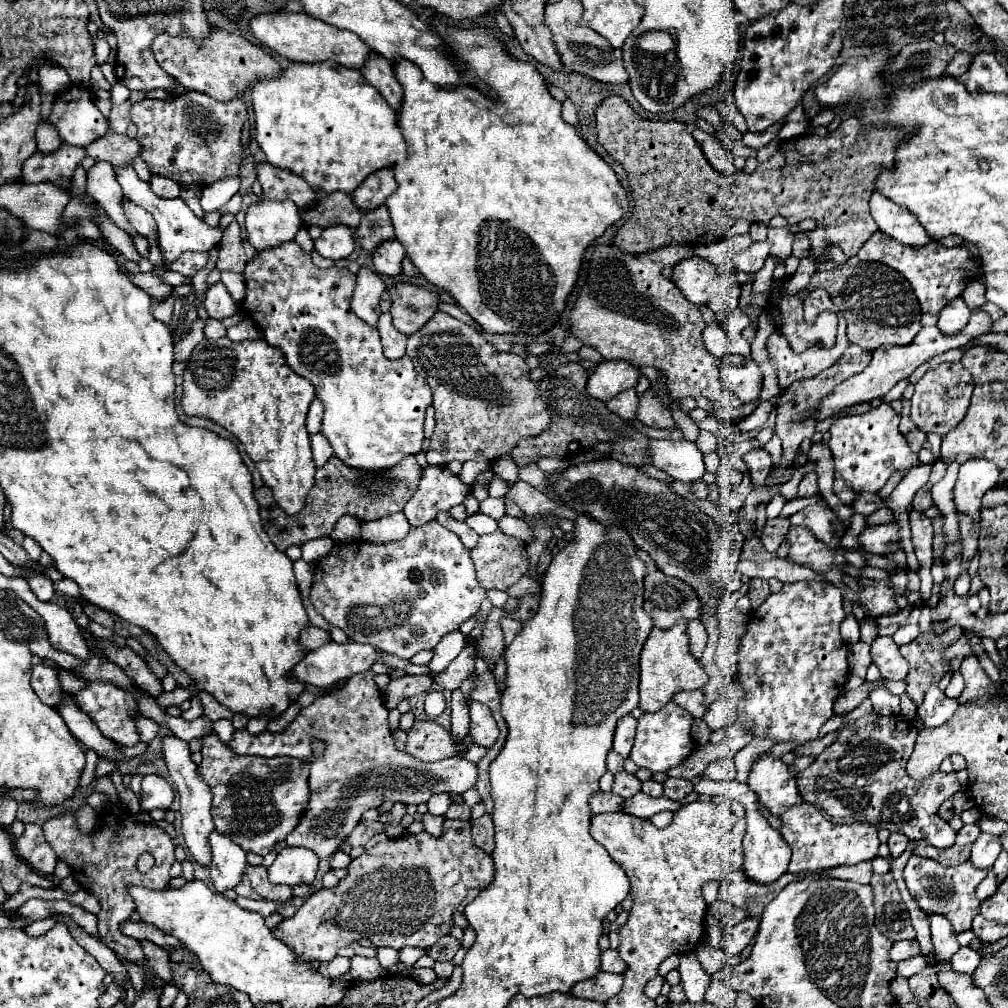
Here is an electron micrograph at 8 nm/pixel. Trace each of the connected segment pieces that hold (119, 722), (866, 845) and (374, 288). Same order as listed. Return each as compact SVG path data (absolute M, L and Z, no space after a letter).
M88 682L86 688L82 692L76 694L76 700L78 700L78 706L88 712L88 716L92 716L92 720L96 722L96 726L100 728L100 732L122 744L122 746L136 746L140 742L138 738L138 732L136 732L136 726L132 722L132 712L136 712L136 698L133 694L130 694L125 689L118 688L118 686L112 686L112 682Z
M806 802L784 812L780 834L792 848L792 860L788 866L788 872L792 874L820 874L838 866L854 866L878 856L878 830L872 824L834 824L826 820L816 806Z
M370 268L358 270L358 282L352 296L352 310L360 320L364 320L370 326L378 324L378 316L380 316L378 302L384 290L386 290L386 284L374 270Z

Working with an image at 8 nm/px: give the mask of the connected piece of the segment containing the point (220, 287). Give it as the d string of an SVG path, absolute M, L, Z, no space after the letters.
M222 282L208 288L204 308L210 314L210 318L216 318L216 320L238 314L238 304L234 302L232 294L226 290L226 286Z

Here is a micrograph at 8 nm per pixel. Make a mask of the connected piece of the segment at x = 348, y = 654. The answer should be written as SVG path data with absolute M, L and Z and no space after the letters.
M330 642L330 644L324 644L322 648L318 650L312 650L308 652L292 670L290 670L290 676L298 682L308 682L308 684L314 684L314 686L322 686L322 688L328 688L332 686L334 682L338 680L344 680L344 678L350 678L354 674L360 674L360 672L366 672L370 670L370 666L376 662L376 648L372 648L370 644L358 644L358 642L348 642L348 644L336 644L336 642Z

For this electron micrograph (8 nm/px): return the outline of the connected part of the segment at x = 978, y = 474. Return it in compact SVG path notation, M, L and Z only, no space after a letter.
M966 460L960 466L960 474L954 486L954 502L956 510L962 514L970 514L976 522L980 520L980 500L986 490L998 484L1000 470L996 464L988 460Z

